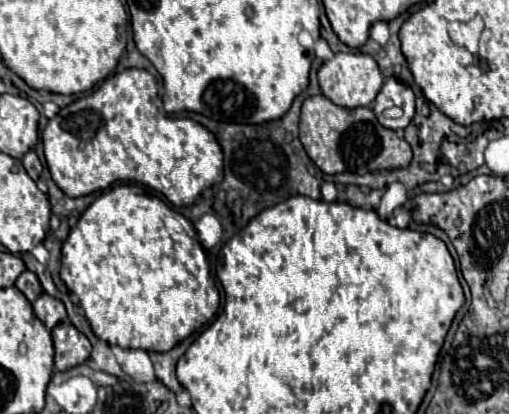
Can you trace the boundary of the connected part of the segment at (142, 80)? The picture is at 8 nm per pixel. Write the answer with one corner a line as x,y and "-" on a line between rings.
128,68
120,74
106,78
86,98
80,98
70,106
62,108
58,116
52,118
42,132
44,158
52,174
52,180
58,184
58,188
68,196
76,198
92,194
96,190
104,190
114,182
128,180
154,188
156,192
164,194
168,202
180,208
194,204
194,200
204,188
222,182
224,178
222,148
216,136
206,126
190,118
170,118
158,108
156,98
158,98
156,78
146,70

